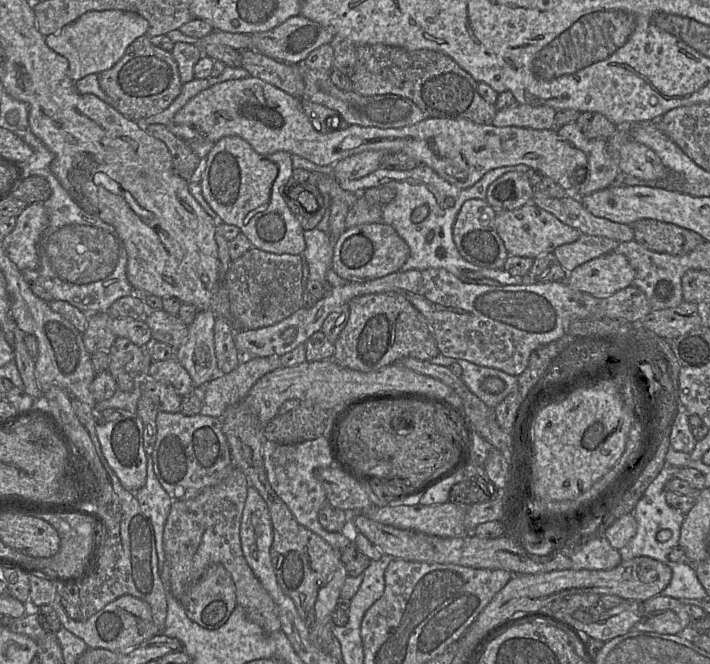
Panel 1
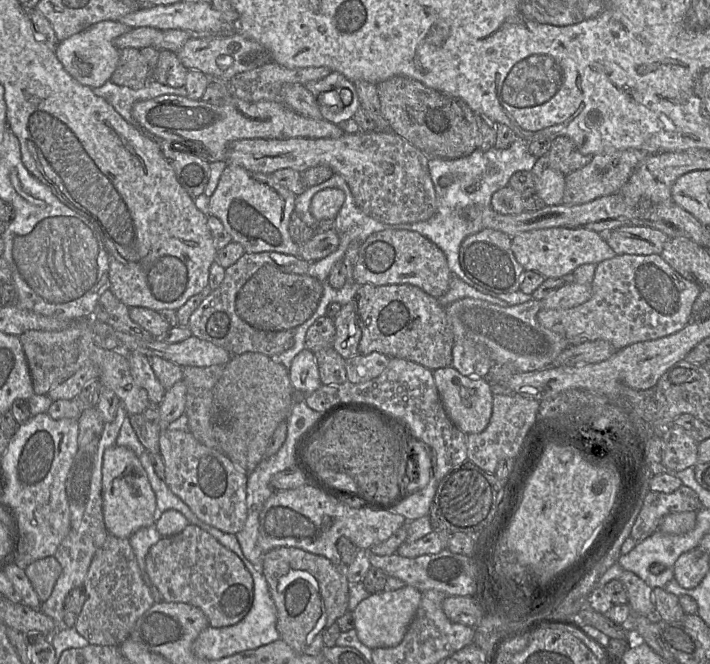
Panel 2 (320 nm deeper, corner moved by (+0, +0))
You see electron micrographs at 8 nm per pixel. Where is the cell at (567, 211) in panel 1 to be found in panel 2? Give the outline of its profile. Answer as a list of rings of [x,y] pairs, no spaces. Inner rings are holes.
[[[627,225],[605,234],[605,240],[616,255],[661,254],[670,238],[662,231],[643,225]]]

